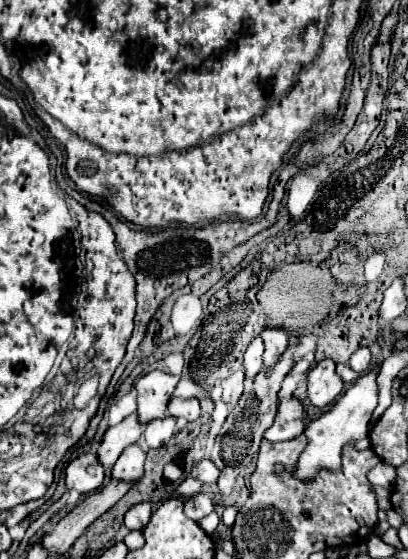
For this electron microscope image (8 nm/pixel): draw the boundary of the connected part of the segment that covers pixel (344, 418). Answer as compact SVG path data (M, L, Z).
M373 368L367 374L359 376L351 384L351 388L337 400L337 404L329 412L321 414L317 420L313 420L305 428L307 446L299 454L299 460L297 460L295 468L293 468L293 474L295 474L297 480L301 480L301 482L307 484L321 470L337 470L337 468L341 468L343 446L357 444L359 440L367 438L367 434L369 434L369 420L371 420L371 414L373 414L373 410L377 406L377 384L375 384L375 376L377 376L377 368Z

